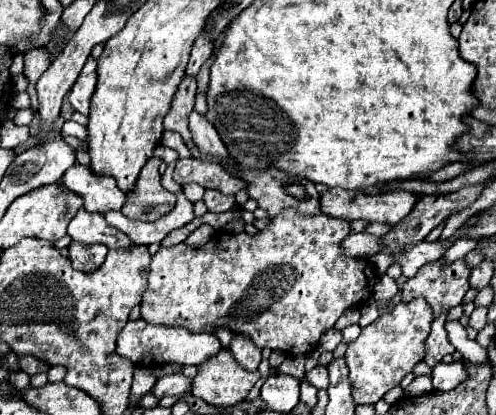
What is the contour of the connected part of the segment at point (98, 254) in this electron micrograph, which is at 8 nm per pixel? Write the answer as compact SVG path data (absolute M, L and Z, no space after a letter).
M71 241L67 249L69 249L71 265L77 271L85 271L85 273L93 273L95 269L99 269L101 263L105 261L105 255L107 255L105 245L93 245L93 243Z

